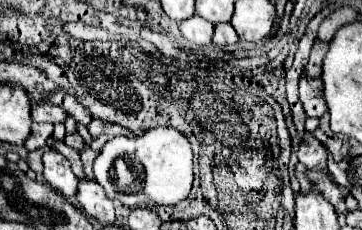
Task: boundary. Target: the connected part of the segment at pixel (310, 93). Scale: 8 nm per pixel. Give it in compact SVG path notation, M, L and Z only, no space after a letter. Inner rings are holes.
M300 78L300 102L304 106L306 116L320 118L326 112L326 102L322 96L322 80L320 78Z

